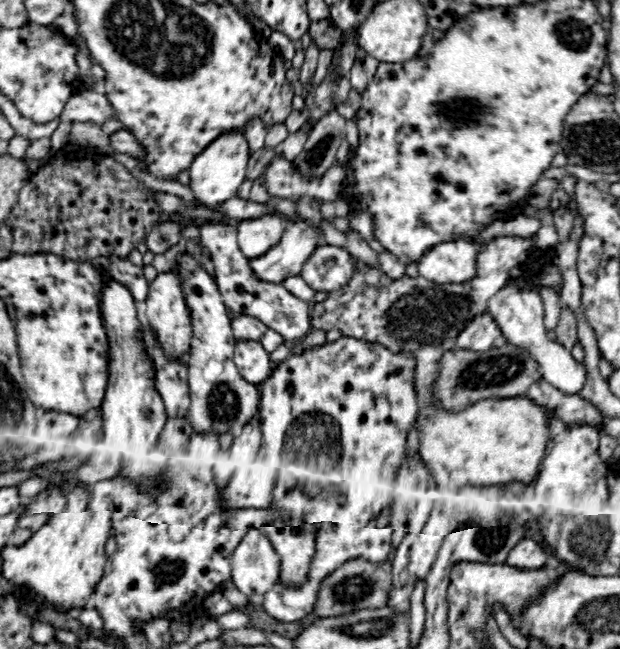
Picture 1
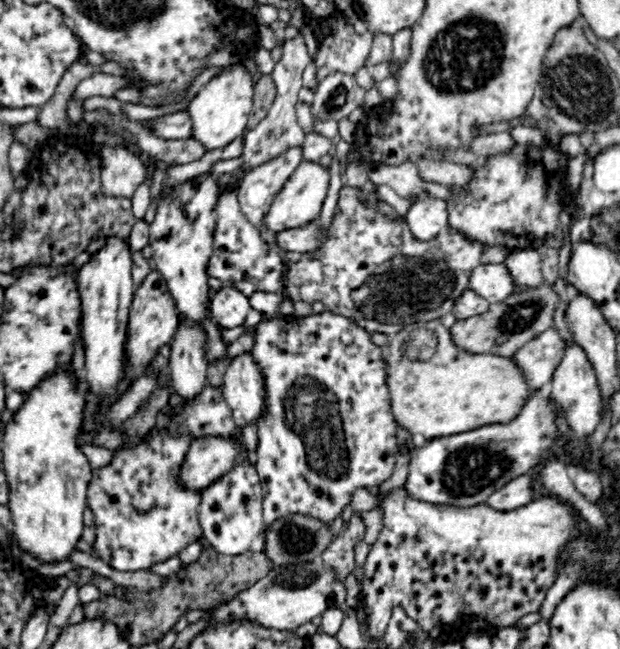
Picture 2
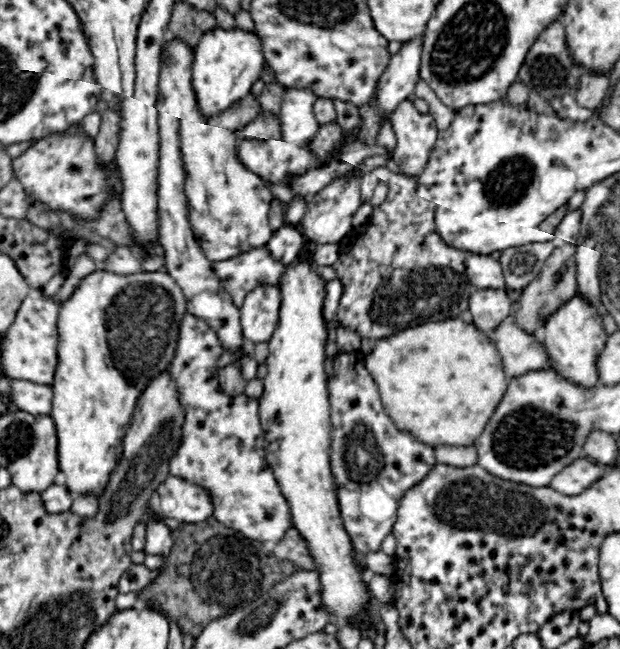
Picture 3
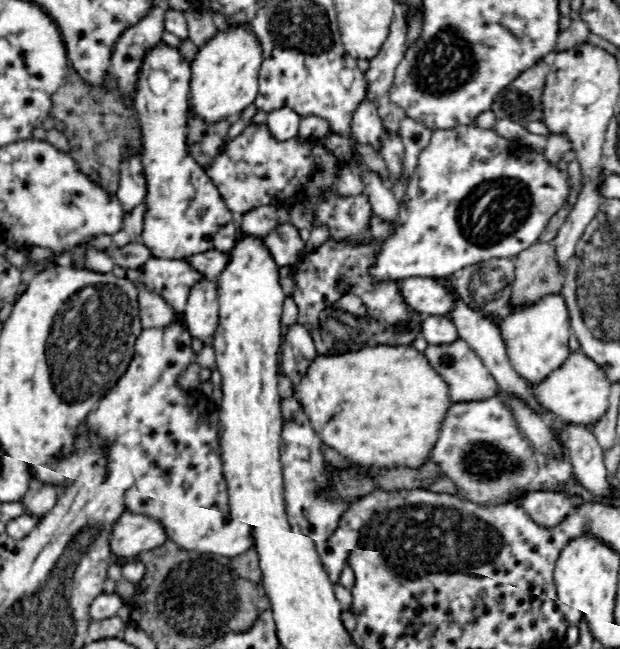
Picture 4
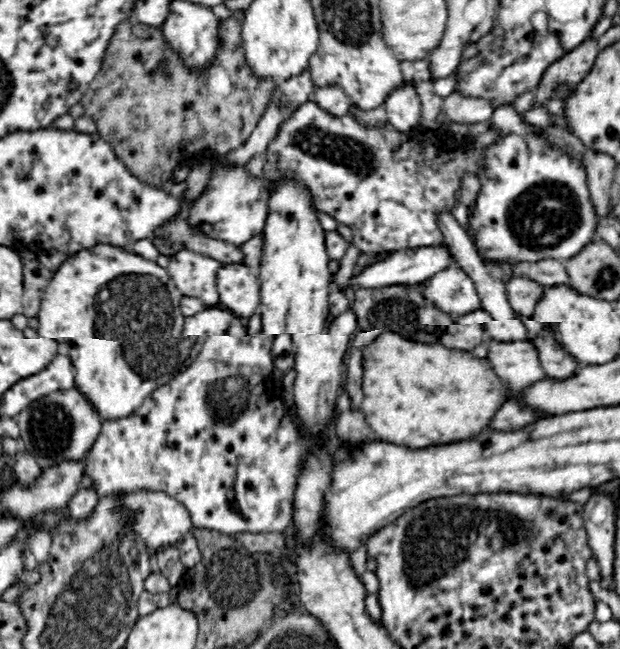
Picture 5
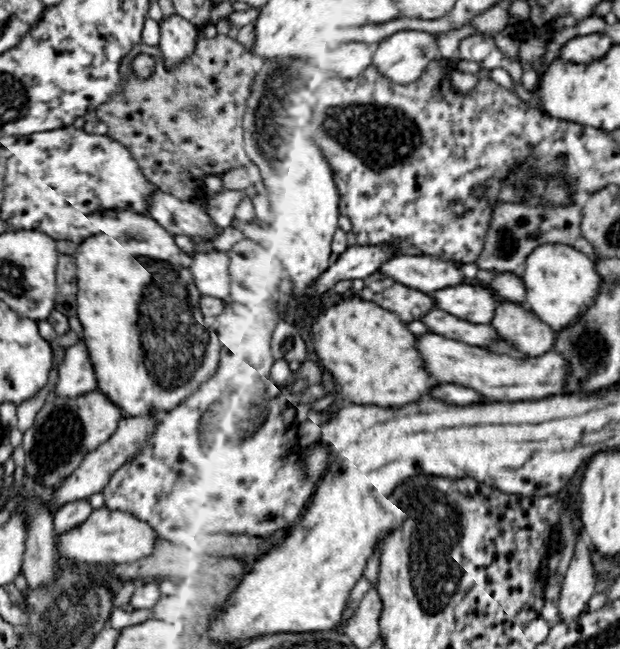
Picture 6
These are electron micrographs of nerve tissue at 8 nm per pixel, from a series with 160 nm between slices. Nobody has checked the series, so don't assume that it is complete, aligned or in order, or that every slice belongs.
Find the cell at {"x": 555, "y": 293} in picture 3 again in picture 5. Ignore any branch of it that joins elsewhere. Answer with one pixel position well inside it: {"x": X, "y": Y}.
{"x": 598, "y": 274}

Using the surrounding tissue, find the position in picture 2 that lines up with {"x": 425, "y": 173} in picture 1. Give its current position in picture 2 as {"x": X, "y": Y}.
{"x": 418, "y": 140}

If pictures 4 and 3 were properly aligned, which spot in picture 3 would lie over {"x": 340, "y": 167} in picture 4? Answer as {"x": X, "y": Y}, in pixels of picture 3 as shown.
{"x": 370, "y": 141}

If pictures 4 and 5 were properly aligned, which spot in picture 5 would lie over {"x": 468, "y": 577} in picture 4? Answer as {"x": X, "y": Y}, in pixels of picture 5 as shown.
{"x": 498, "y": 564}

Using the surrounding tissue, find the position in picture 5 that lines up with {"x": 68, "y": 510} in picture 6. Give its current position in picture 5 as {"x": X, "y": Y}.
{"x": 83, "y": 492}

